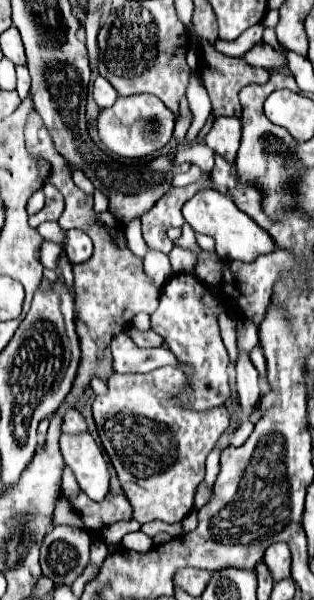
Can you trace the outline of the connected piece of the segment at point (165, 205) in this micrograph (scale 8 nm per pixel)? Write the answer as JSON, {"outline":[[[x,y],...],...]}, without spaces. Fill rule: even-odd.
{"outline":[[[193,183],[187,187],[177,187],[167,197],[161,197],[155,203],[155,209],[149,209],[143,217],[143,237],[151,249],[159,249],[163,253],[169,253],[173,249],[171,239],[167,237],[169,227],[183,227],[181,207],[187,199],[191,199],[201,189],[201,183]]]}

